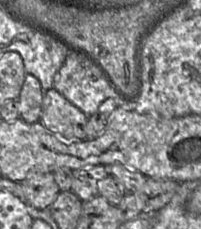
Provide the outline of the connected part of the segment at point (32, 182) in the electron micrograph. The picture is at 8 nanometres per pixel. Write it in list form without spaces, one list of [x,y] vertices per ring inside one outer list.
[[[50,172],[32,173],[20,184],[25,200],[37,209],[49,209],[60,193],[54,174]]]

